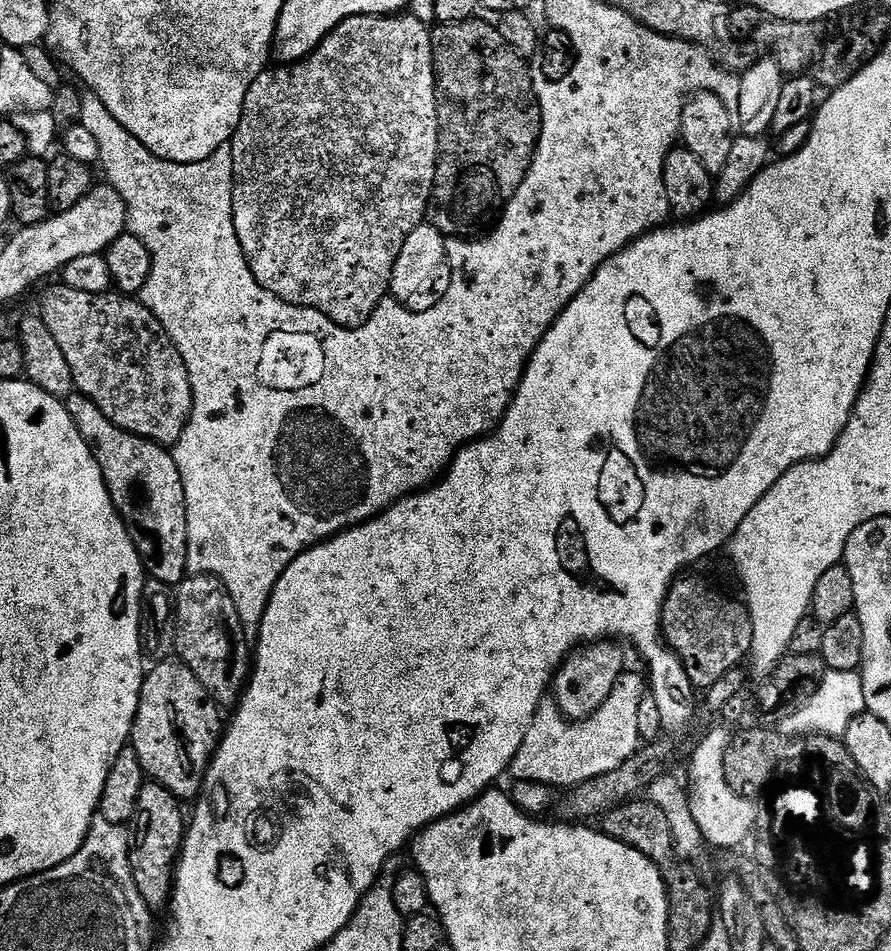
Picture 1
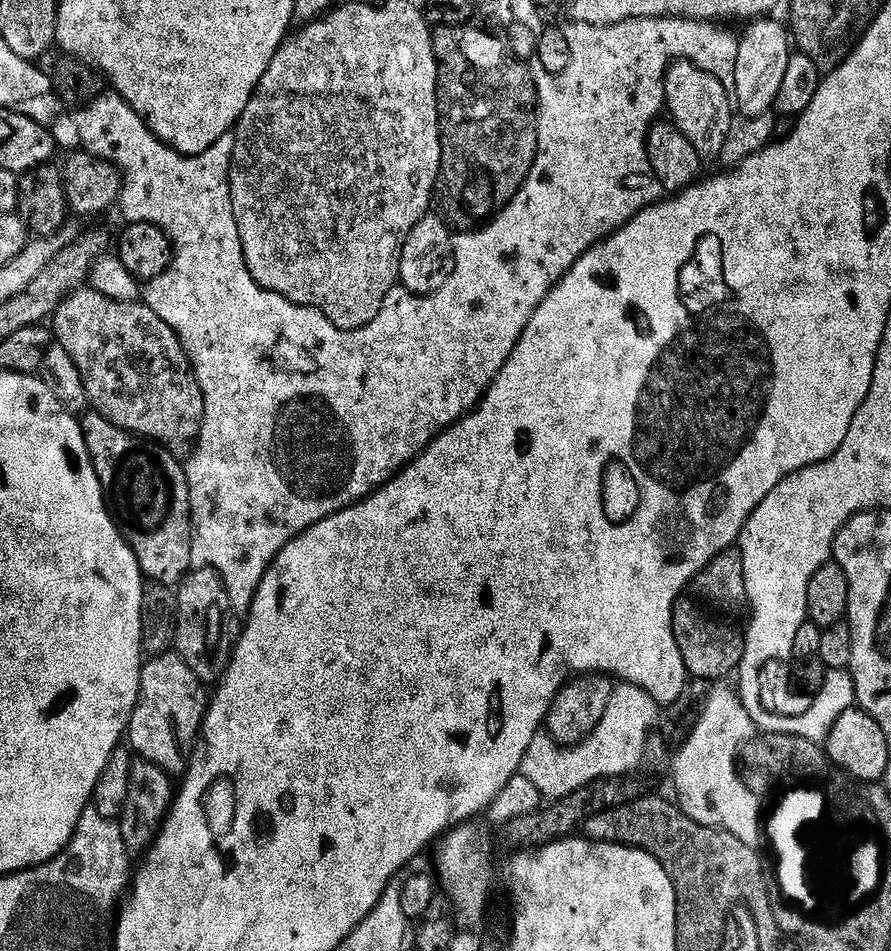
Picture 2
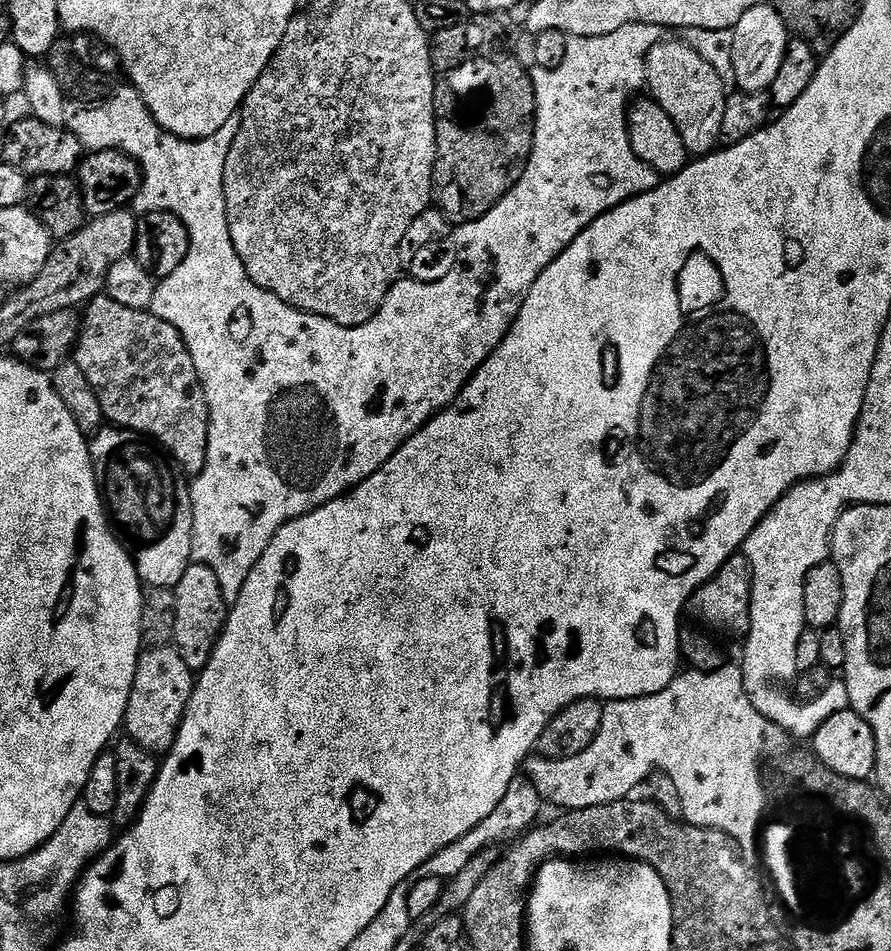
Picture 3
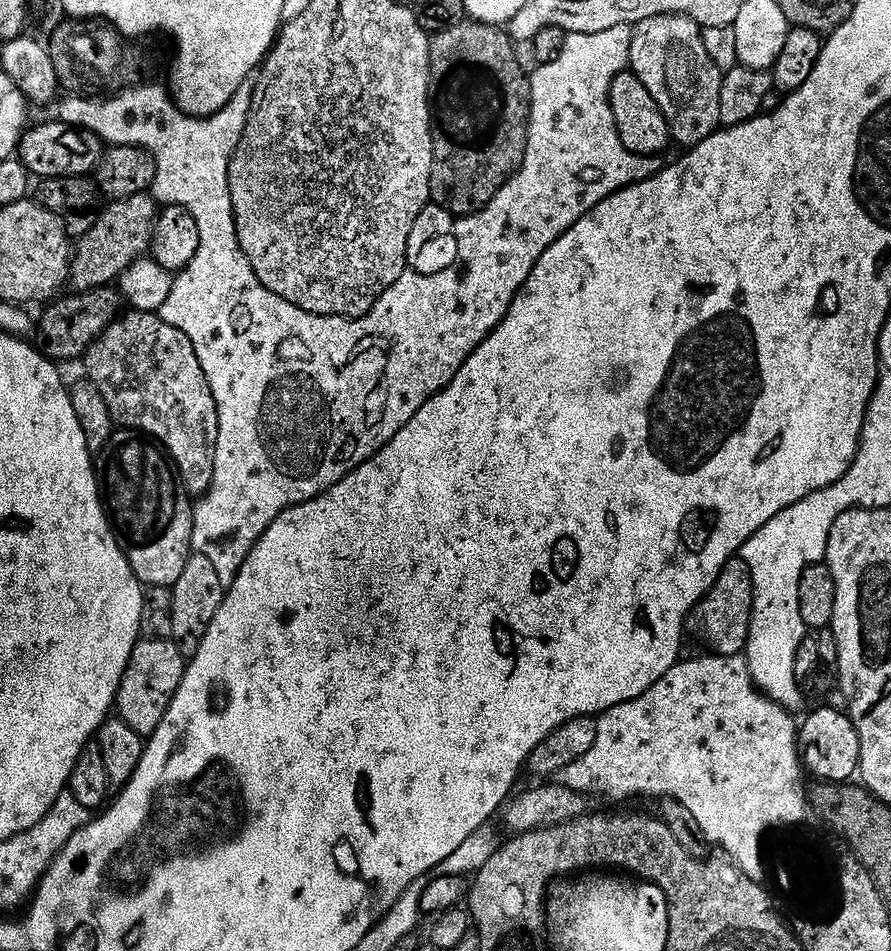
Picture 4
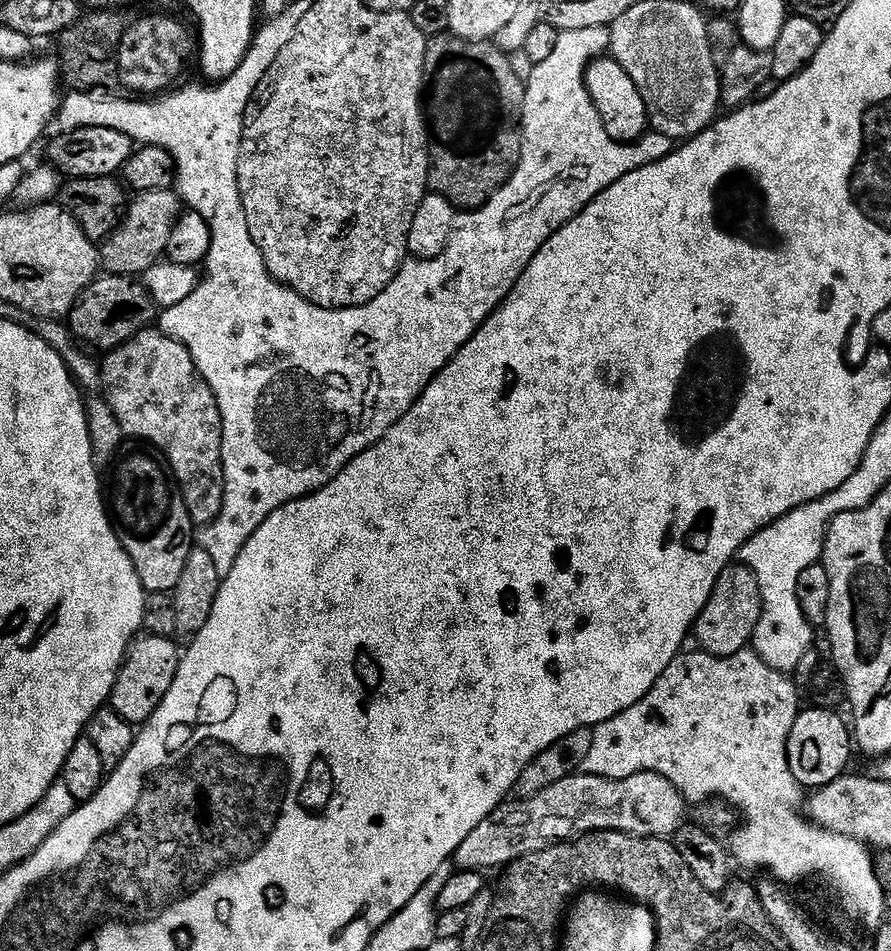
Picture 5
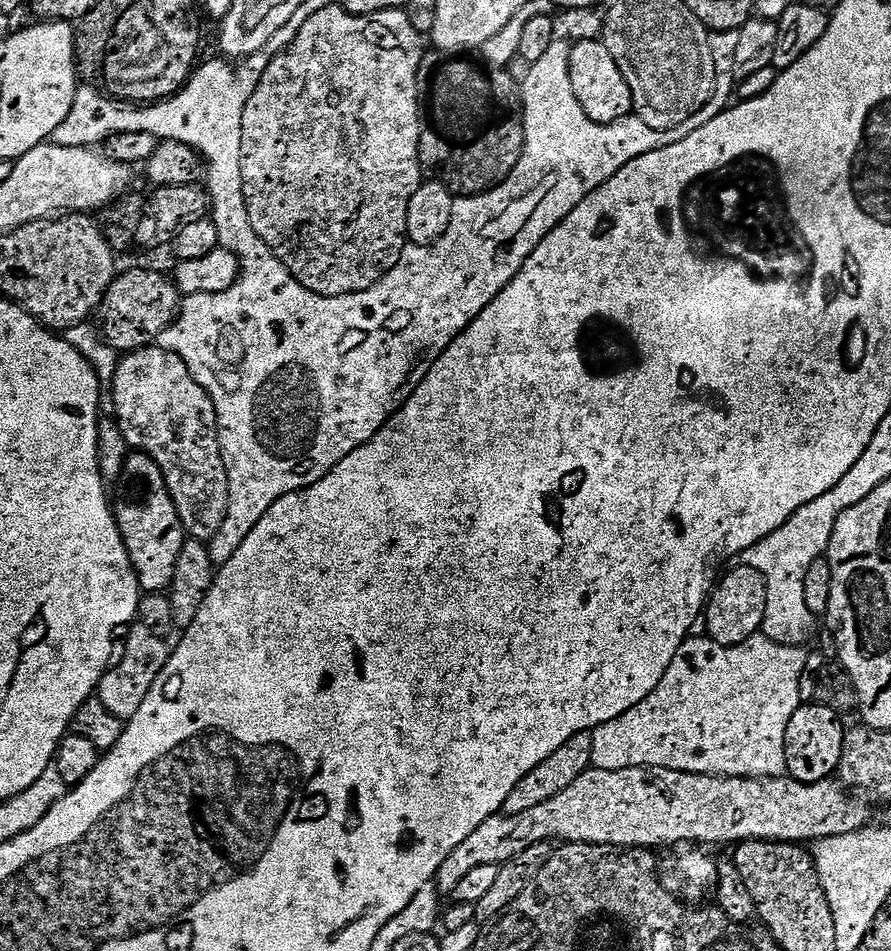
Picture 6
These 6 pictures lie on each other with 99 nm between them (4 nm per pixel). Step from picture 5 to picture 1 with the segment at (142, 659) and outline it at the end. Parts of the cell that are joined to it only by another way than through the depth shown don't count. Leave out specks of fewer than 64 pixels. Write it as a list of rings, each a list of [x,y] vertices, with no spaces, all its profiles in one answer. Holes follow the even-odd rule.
[[[169,658],[159,661],[156,668],[144,677],[142,694],[138,702],[138,714],[134,718],[130,747],[138,754],[145,773],[155,783],[166,786],[182,802],[195,801],[200,795],[200,787],[204,784],[204,775],[212,756],[216,753],[222,735],[221,709],[198,678],[180,663],[179,659]]]

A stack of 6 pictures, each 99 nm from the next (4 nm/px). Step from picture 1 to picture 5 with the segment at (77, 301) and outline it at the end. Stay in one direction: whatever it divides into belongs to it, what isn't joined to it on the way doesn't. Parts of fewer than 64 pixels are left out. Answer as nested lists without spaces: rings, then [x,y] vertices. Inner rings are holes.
[[[149,326],[144,331],[130,338],[125,344],[120,344],[117,348],[112,349],[99,361],[100,368],[100,387],[102,395],[107,400],[110,410],[114,410],[114,414],[118,418],[118,422],[122,426],[125,437],[132,438],[137,436],[137,441],[143,442],[145,445],[151,446],[153,449],[164,453],[168,459],[168,465],[172,467],[173,477],[179,487],[180,492],[184,496],[186,502],[186,510],[190,514],[193,525],[203,526],[212,524],[214,518],[218,516],[224,501],[224,467],[222,466],[222,414],[216,405],[214,394],[210,390],[210,386],[202,378],[202,374],[194,366],[194,358],[190,358],[190,350],[186,350],[186,346],[182,346],[182,342],[178,342],[174,338],[170,338],[165,332],[157,330],[155,327]]]

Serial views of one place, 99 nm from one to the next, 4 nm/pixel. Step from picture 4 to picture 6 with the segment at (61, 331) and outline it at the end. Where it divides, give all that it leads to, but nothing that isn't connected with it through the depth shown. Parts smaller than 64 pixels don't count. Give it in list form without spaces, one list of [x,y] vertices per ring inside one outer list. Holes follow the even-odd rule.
[[[132,268],[129,272],[121,271],[106,290],[104,301],[98,309],[98,331],[105,343],[119,354],[137,352],[139,348],[155,345],[159,341],[162,330],[174,323],[180,314],[182,297],[176,288],[175,279],[171,275],[163,276],[152,268]]]

